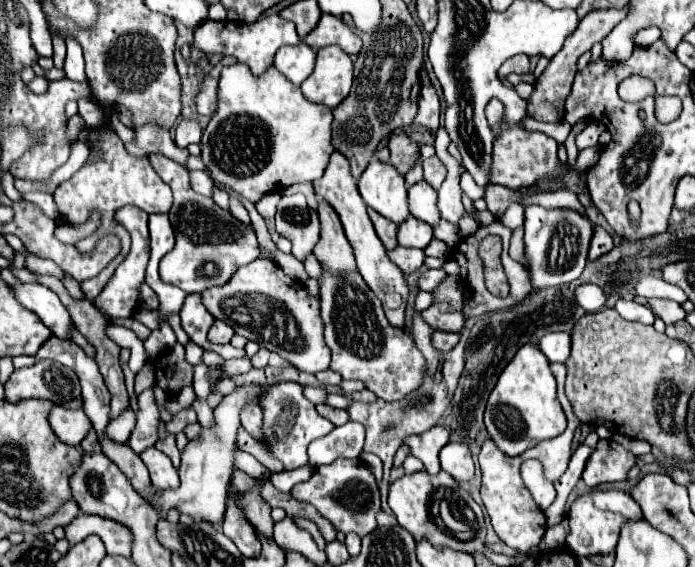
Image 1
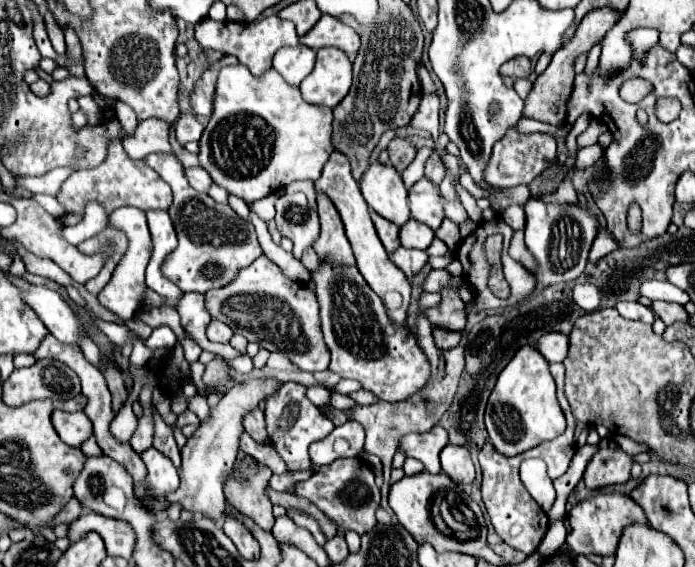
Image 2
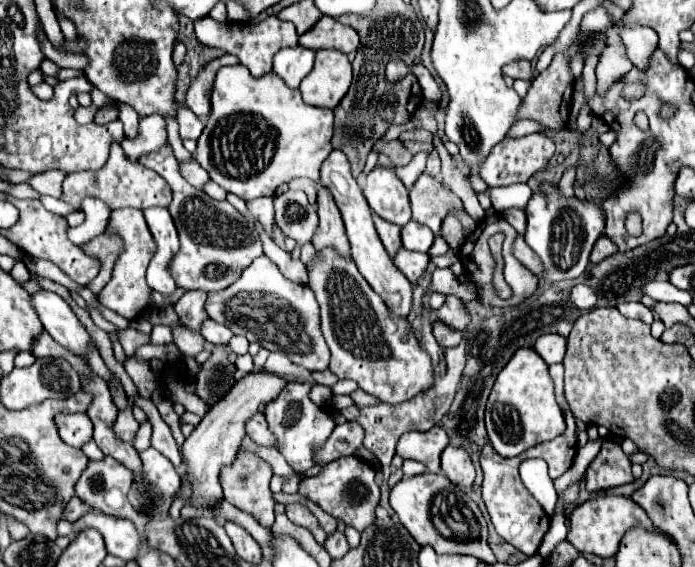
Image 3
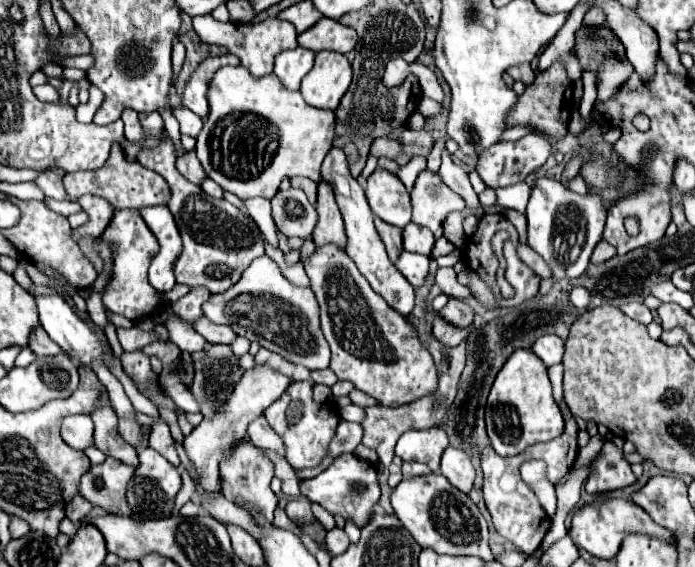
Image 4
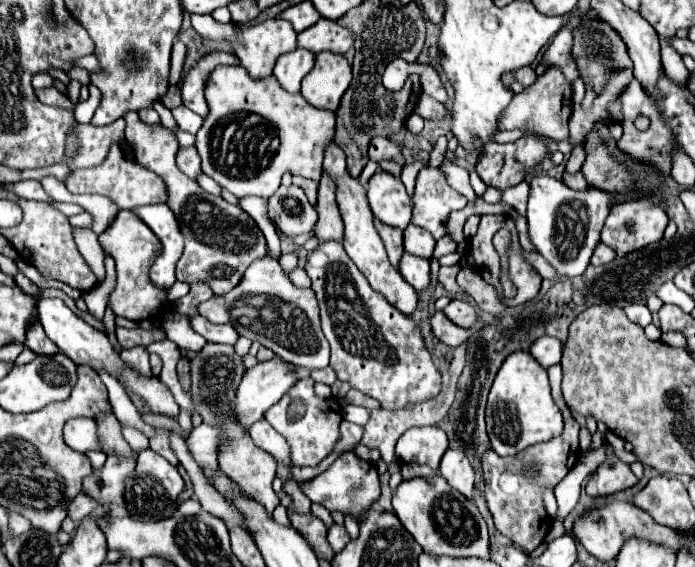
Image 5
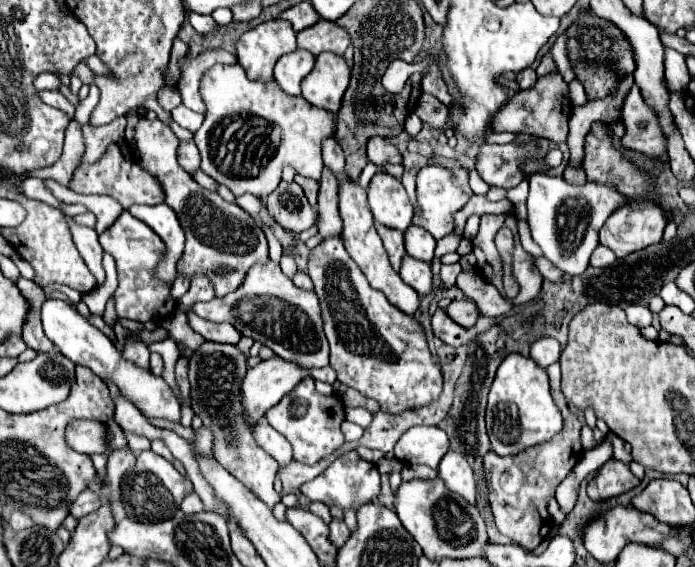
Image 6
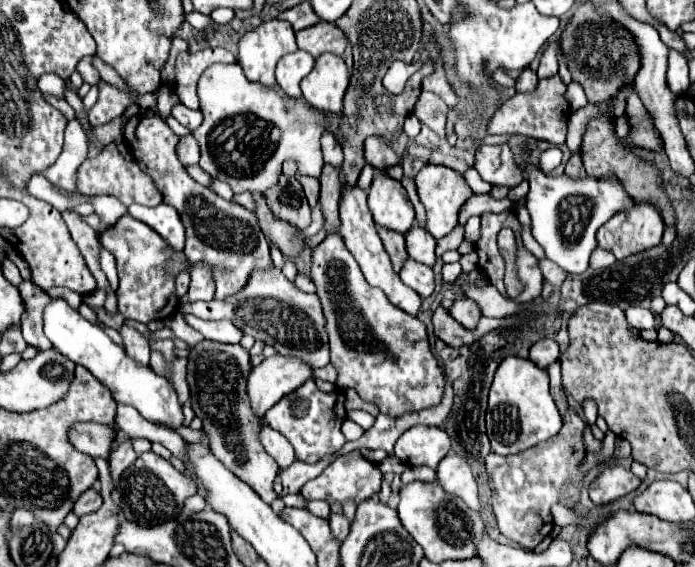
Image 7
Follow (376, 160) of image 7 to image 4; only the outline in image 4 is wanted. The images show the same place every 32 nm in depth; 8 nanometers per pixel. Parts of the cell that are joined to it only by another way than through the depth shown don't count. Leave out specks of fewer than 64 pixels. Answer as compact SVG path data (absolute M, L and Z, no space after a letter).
M376 138L376 140L372 142L370 154L372 154L372 156L376 156L376 158L386 156L386 158L394 160L394 162L396 162L396 164L400 164L400 166L404 166L404 164L410 160L410 158L404 154L402 144L400 144L400 142L396 142L396 140L392 140L392 138Z

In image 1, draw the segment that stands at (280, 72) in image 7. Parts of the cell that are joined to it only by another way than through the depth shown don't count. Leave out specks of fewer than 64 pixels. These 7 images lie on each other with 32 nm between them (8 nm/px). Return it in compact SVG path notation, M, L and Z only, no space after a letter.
M306 44L296 46L284 46L274 56L274 68L280 70L292 84L300 86L314 70L316 50L312 50Z

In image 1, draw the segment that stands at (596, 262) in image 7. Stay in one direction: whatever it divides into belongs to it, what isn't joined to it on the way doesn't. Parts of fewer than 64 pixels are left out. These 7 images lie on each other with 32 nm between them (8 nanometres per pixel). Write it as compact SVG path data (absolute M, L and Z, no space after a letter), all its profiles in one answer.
M596 226L596 228L594 228L592 242L590 242L590 254L588 254L588 260L596 260L600 254L604 256L604 252L610 252L612 248L614 248L612 236L610 236L602 226Z

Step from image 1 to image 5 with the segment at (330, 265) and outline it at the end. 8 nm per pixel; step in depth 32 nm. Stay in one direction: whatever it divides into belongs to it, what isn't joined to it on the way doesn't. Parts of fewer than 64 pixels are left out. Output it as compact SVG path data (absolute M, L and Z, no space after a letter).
M326 172L322 174L322 180L320 180L316 212L318 212L318 222L316 222L314 232L320 238L320 242L326 242L326 240L342 242L344 224L342 224L338 204L336 204L336 182Z

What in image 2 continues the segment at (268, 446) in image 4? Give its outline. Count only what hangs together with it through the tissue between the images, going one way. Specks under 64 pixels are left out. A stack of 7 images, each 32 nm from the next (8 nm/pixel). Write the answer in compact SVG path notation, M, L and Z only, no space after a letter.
M252 410L246 418L244 418L244 430L258 442L258 444L272 444L270 436L266 432L266 424L264 424L264 412L262 410Z

